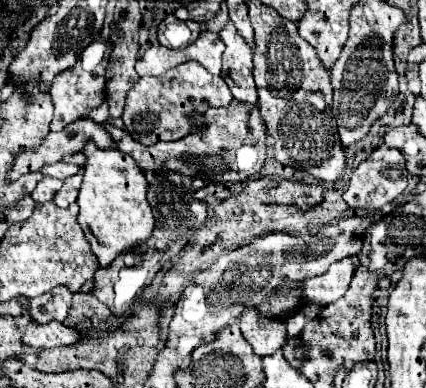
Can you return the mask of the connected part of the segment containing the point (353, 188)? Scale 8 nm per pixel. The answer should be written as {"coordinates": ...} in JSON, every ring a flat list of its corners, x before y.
{"coordinates":[[381,145,373,149,373,153,357,165,349,179,349,187,343,193,343,199,353,209,367,209,377,211,383,205,395,201,407,187,407,169,405,169,405,157,399,153,399,149,391,149,387,145]]}

